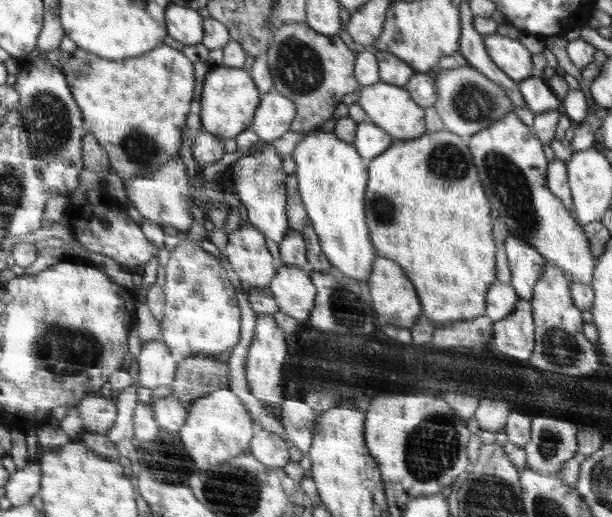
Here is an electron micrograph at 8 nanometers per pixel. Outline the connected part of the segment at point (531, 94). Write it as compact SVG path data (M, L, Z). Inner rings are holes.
M536 74L534 77L525 78L525 80L518 82L518 85L521 87L523 100L526 101L527 108L535 115L560 108L559 104L561 102L559 102L559 98L541 80L541 75Z

